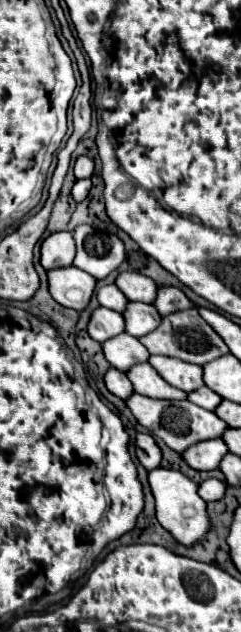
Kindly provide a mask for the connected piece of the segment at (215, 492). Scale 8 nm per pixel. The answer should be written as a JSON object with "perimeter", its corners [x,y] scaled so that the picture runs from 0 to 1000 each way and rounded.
{"perimeter":[[[859,758],[859,761],[842,761],[842,764],[826,764],[826,786],[842,790],[842,793],[900,793],[909,786],[925,786],[925,780],[934,780],[934,764],[925,761],[909,761],[909,758]]]}

